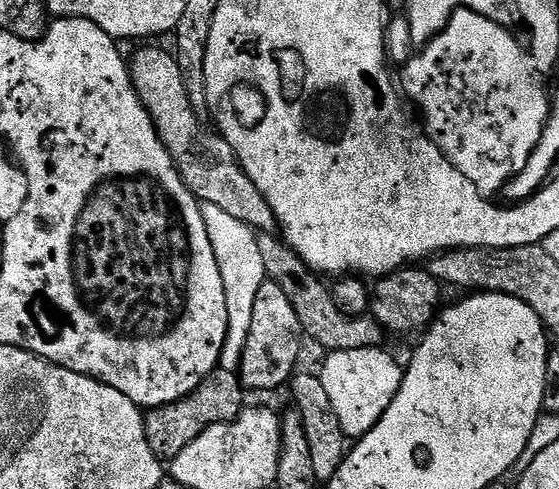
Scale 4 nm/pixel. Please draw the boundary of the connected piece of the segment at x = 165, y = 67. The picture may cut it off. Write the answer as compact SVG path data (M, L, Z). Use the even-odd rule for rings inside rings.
M156 43L149 45L152 45L149 49L140 49L133 57L130 57L132 85L136 88L138 99L144 104L170 159L175 163L176 170L180 172L180 178L184 180L185 187L195 195L197 201L214 203L214 207L227 211L233 219L246 223L257 233L276 233L278 226L274 211L270 211L270 203L266 203L266 199L254 187L254 183L250 183L250 179L244 168L240 166L240 160L236 158L234 151L224 142L219 132L207 133L200 126L201 114L196 113L194 107L190 107L190 95L186 95L186 86L182 84L182 71L178 71L175 56L169 50L167 53L166 50L159 49Z

